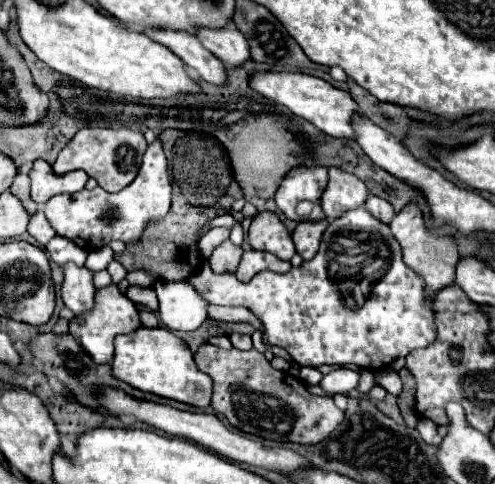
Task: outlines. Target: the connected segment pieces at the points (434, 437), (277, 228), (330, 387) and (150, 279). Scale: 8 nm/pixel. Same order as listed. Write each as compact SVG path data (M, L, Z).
M421 419L421 421L417 423L417 431L421 433L421 437L423 437L427 443L431 443L431 445L439 445L439 443L441 443L441 437L439 437L439 433L437 433L437 425L435 425L431 419Z
M263 211L253 217L247 237L253 249L269 251L279 259L289 261L295 255L295 245L291 241L287 227L271 211Z
M337 369L337 371L331 371L327 375L323 375L319 387L329 393L329 395L335 395L335 393L347 393L351 389L357 387L359 383L359 371L353 371L353 369Z
M131 271L131 273L127 273L127 281L129 281L131 285L151 287L151 285L155 283L155 277L149 275L149 273L145 273L145 271Z

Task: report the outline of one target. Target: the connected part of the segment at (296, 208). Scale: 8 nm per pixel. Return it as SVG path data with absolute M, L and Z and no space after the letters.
M295 167L291 169L275 193L277 207L293 221L325 219L321 211L321 191L325 189L325 167Z

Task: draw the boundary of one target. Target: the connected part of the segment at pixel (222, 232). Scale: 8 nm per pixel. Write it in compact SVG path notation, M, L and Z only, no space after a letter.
M213 227L209 229L203 237L201 237L201 255L205 255L205 259L211 255L211 251L215 249L216 244L221 244L222 240L228 239L230 230L225 227Z

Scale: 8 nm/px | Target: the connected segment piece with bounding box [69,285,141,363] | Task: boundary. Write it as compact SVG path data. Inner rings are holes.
M117 285L97 289L93 311L89 311L85 315L77 315L69 323L71 335L85 347L85 351L89 351L89 355L93 357L95 363L111 363L113 351L115 351L115 343L113 343L115 337L119 333L133 333L139 327L141 327L141 319L139 319L139 311L137 311L135 303L125 293L121 293L117 289Z

